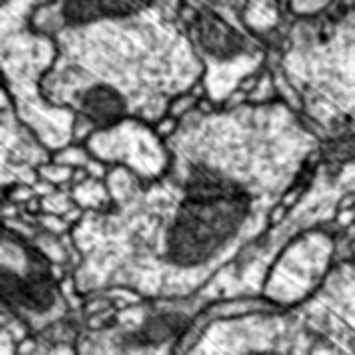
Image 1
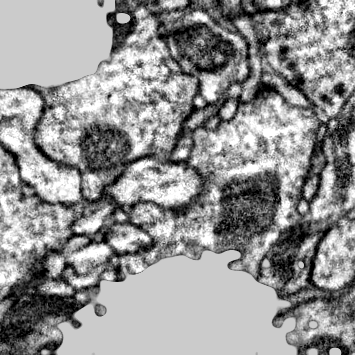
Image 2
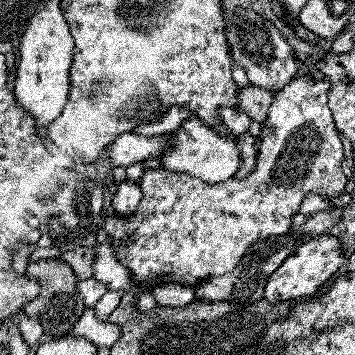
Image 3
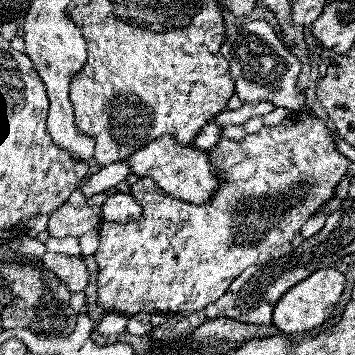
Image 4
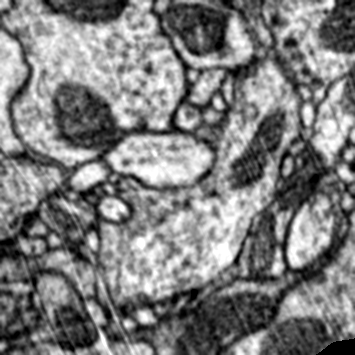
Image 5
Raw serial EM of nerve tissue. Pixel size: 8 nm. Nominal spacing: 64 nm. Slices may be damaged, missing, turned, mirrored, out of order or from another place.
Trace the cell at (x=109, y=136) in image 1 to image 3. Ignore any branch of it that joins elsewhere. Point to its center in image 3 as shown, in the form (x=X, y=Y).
(x=199, y=152)

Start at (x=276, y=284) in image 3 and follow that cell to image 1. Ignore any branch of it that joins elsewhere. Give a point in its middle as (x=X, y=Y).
(x=300, y=268)

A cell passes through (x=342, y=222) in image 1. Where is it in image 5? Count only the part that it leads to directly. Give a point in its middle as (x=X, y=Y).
(x=347, y=173)

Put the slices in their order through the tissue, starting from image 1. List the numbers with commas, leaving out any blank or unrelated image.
1, 2, 4, 5, 3

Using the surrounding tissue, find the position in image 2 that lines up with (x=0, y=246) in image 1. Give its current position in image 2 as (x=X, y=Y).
(x=46, y=319)

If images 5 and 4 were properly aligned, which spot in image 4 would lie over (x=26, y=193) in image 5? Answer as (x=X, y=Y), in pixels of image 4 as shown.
(x=43, y=194)

